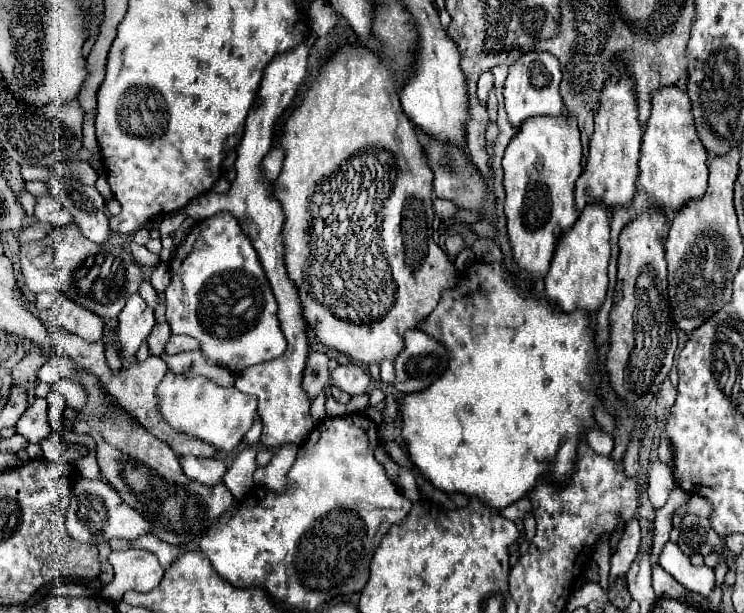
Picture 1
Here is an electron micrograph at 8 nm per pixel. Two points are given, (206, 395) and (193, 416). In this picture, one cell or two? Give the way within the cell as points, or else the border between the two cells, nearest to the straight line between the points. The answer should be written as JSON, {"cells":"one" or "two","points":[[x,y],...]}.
{"cells":"one","points":[[203,406]]}

